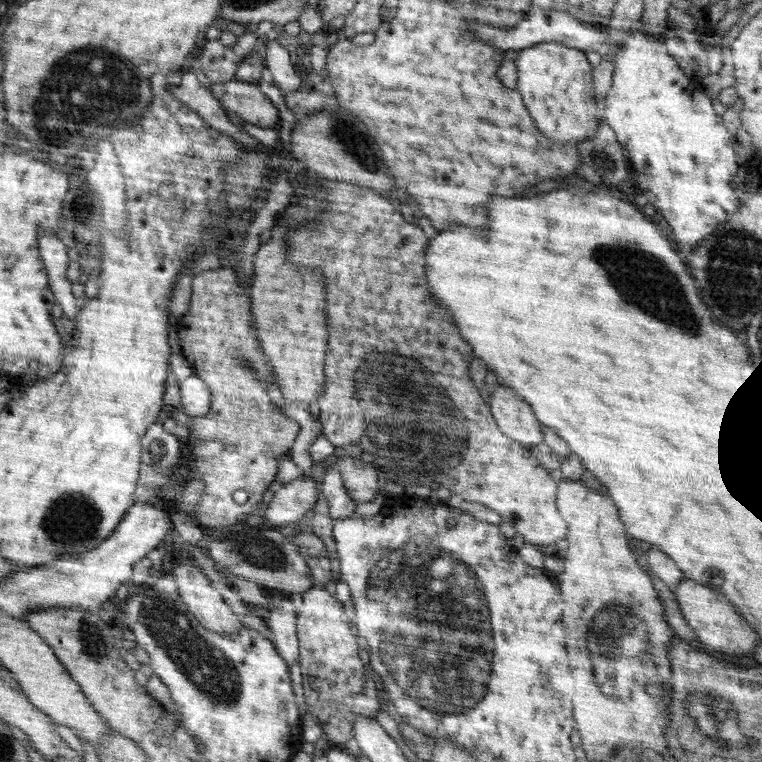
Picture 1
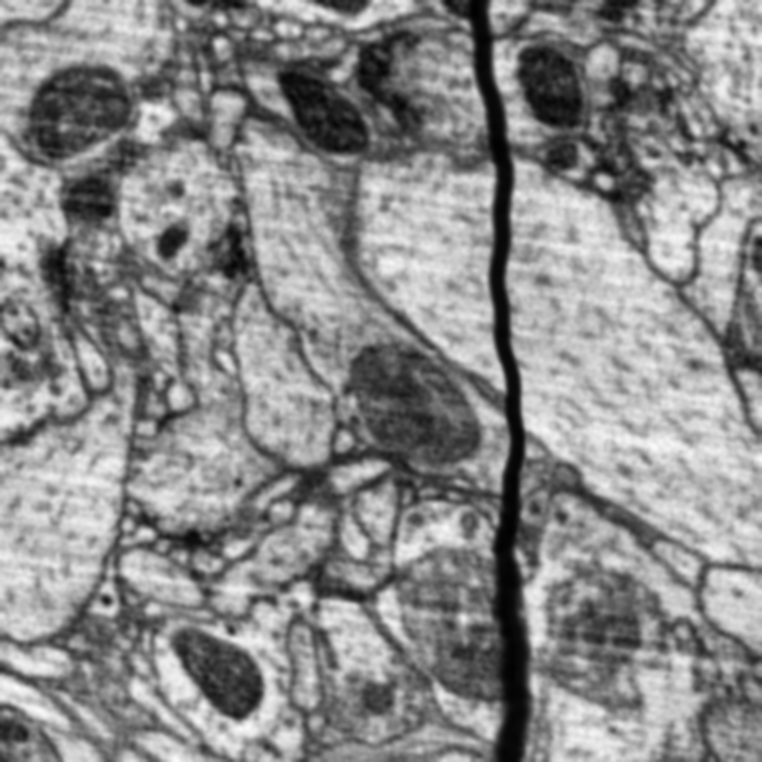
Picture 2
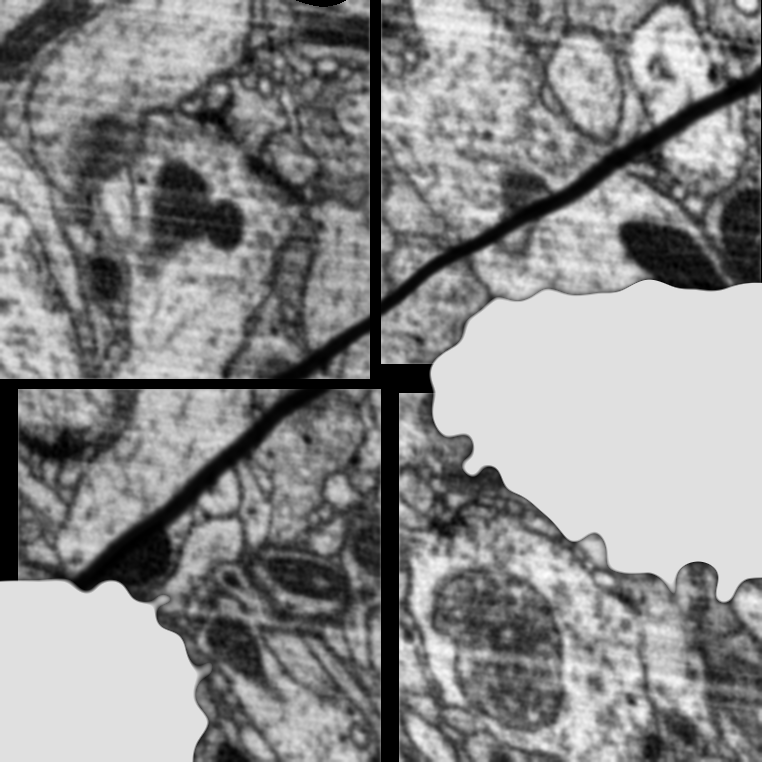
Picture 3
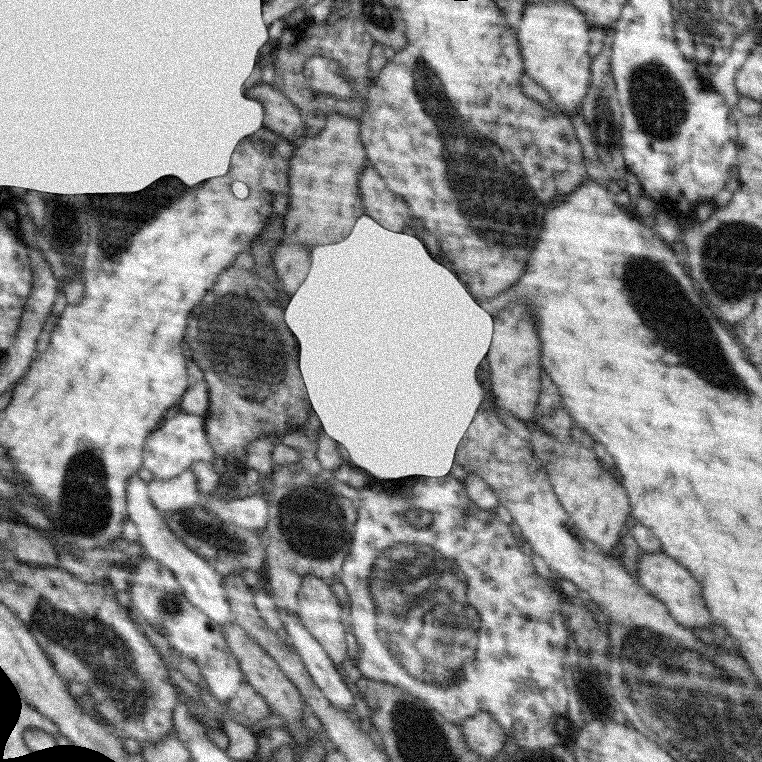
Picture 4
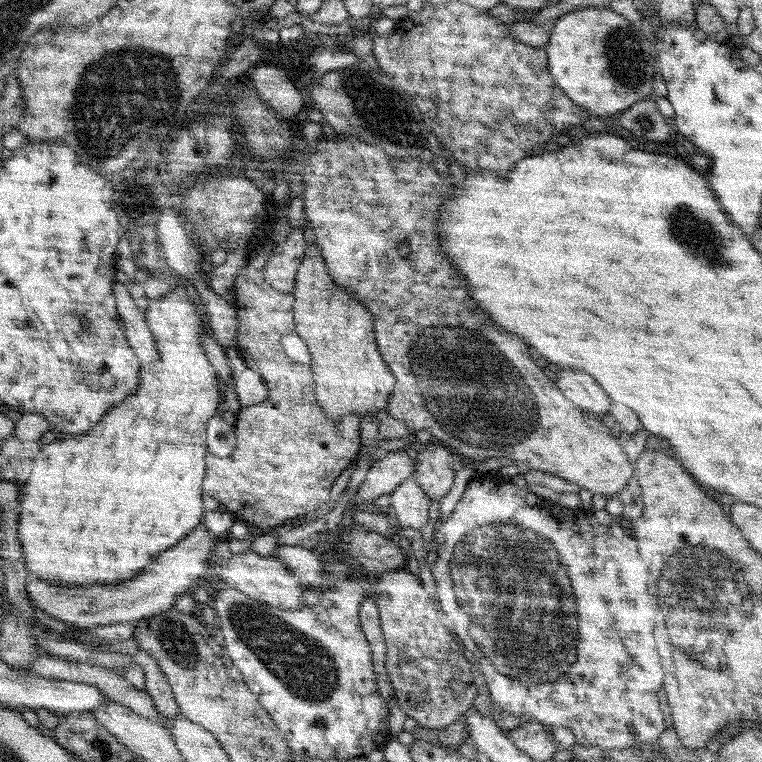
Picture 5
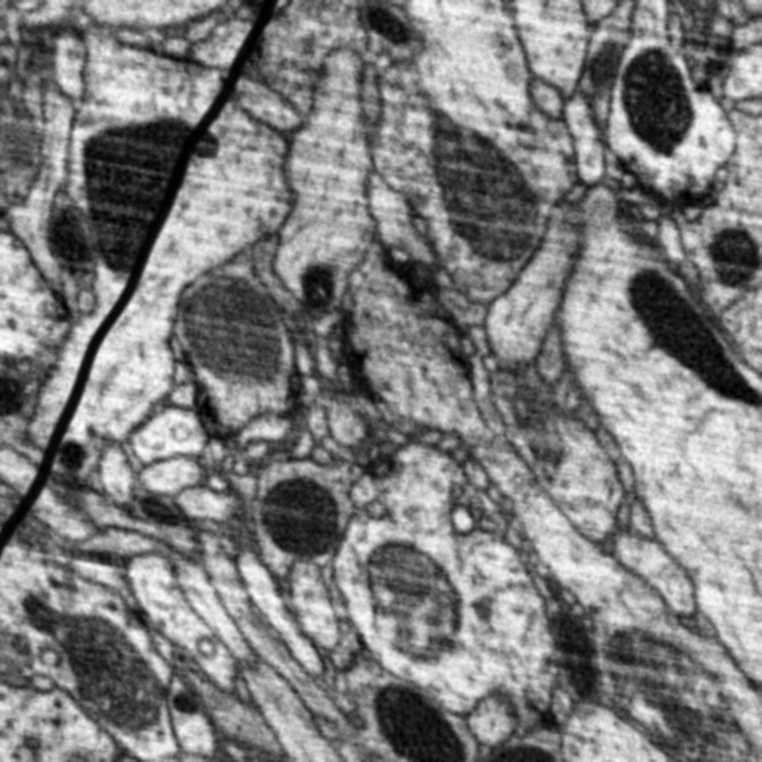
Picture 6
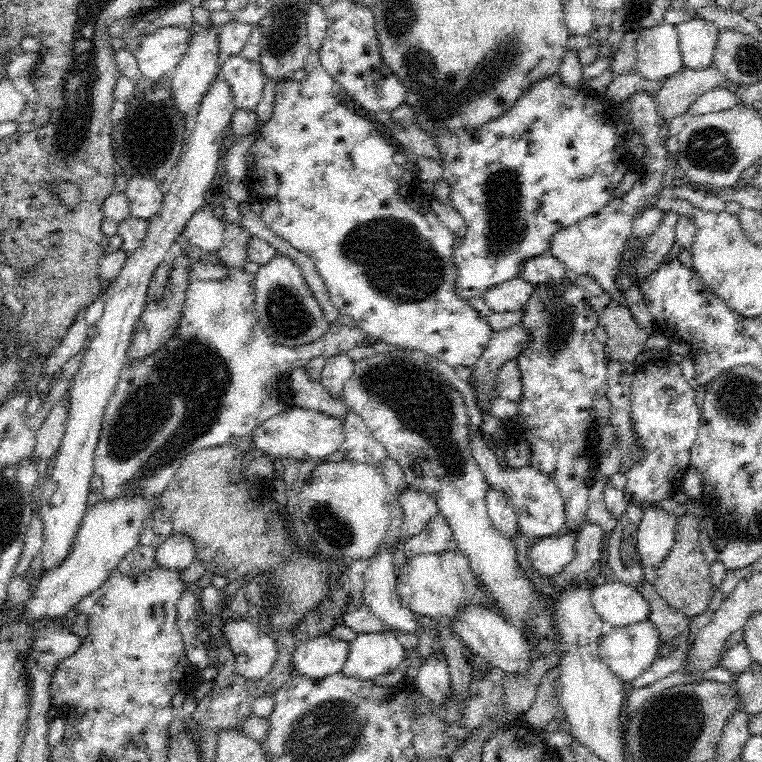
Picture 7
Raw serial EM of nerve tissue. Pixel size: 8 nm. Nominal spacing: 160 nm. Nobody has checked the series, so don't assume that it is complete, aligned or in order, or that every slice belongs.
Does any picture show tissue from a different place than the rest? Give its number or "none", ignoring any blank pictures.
7

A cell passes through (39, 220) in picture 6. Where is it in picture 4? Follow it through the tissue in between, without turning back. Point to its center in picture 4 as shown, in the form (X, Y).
(17, 362)

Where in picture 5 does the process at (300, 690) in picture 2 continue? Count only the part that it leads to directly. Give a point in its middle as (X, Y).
(369, 618)

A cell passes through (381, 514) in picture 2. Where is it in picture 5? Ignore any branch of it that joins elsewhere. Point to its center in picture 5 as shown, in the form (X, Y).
(435, 470)

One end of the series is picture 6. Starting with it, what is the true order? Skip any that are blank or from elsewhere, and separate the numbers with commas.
6, 4, 3, 1, 5, 2

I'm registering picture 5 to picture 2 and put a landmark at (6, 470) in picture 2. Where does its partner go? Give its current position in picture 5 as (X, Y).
(79, 473)

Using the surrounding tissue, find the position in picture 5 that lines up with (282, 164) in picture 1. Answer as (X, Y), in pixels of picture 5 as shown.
(324, 147)

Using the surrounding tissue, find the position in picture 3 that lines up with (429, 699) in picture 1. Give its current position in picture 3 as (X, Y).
(508, 727)

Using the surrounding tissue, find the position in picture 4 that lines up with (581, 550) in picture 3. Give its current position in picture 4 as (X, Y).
(516, 530)

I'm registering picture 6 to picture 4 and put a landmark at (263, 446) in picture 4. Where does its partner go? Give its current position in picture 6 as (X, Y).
(253, 441)

